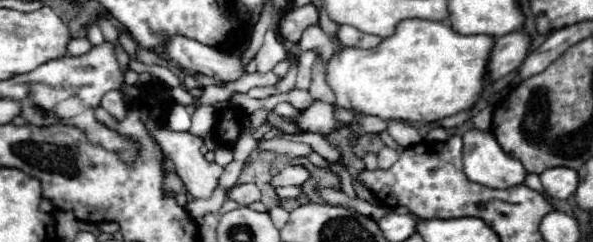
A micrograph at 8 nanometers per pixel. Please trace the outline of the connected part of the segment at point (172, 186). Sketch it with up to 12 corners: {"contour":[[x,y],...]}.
{"contour":[[167,173],[165,193],[177,195],[183,183],[177,173]]}

